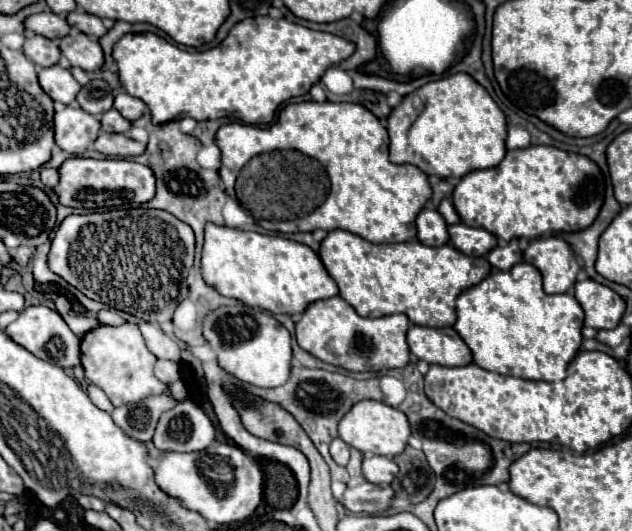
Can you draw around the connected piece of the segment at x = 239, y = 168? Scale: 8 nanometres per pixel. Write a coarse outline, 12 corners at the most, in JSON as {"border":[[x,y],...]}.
{"border":[[358,103],[216,133],[268,231],[416,237],[432,189]]}

